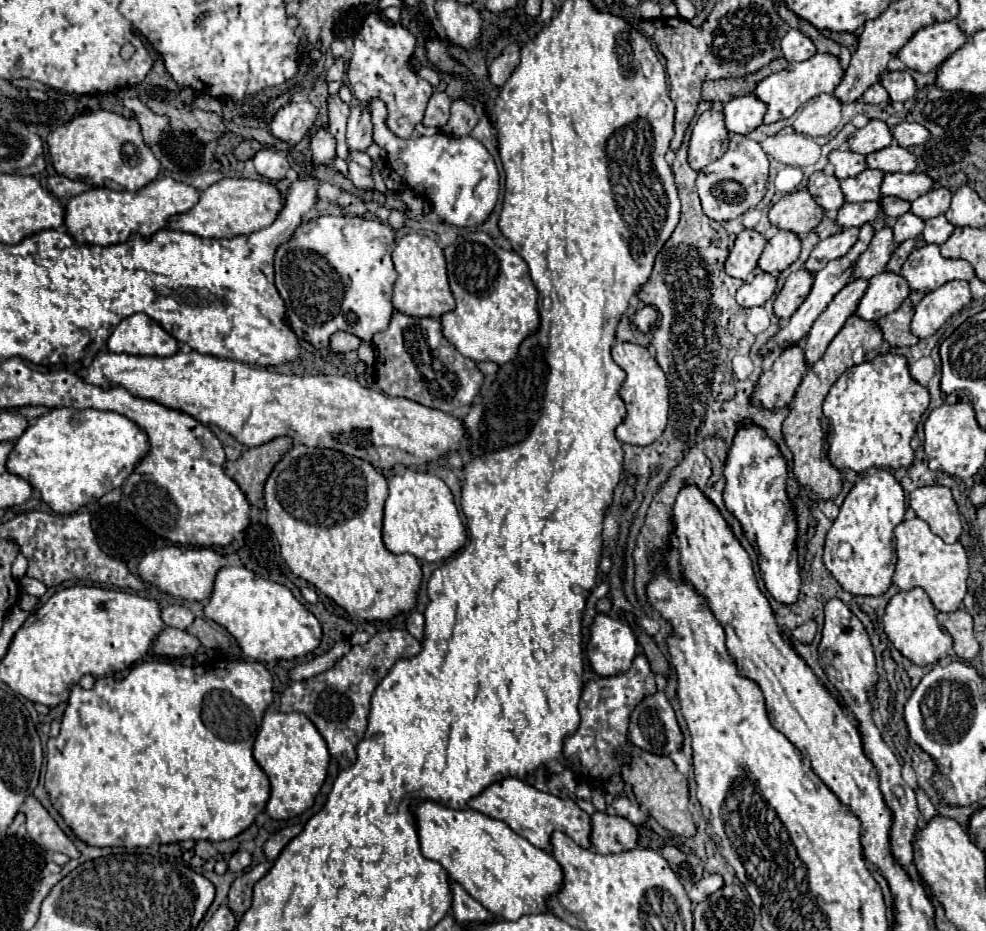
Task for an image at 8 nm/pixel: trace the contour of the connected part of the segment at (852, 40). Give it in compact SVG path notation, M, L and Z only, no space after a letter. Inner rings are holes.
M826 30L822 34L836 40L840 46L850 48L850 50L854 50L854 46L856 46L856 36L852 36L852 34L834 34L834 32L826 32Z

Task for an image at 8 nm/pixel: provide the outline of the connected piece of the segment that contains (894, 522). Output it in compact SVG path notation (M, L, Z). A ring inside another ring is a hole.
M874 470L874 472L876 474L866 474L862 478L862 482L852 486L844 504L840 506L838 518L834 520L832 528L826 534L826 544L824 544L824 566L832 572L832 576L838 580L838 584L854 596L882 596L890 588L894 568L896 568L894 528L904 520L904 512L906 512L904 490L902 490L900 482L888 470ZM842 542L848 542L852 546L852 560L848 560L846 564L842 564L842 560L836 556L836 548Z

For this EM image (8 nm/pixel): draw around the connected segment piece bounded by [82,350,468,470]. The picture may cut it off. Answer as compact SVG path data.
M180 350L168 358L98 352L88 366L88 374L82 374L82 378L84 382L104 390L122 386L132 396L154 400L166 408L180 410L204 426L218 426L248 448L266 444L278 436L290 436L294 442L300 442L304 446L332 448L344 454L358 456L362 460L368 460L378 470L392 468L394 464L424 464L428 460L436 460L440 454L446 454L450 448L468 450L468 438L462 422L454 416L406 398L390 398L384 392L364 388L360 386L360 382L346 376L288 376L270 372L266 368L254 368L238 360L200 354L196 350Z

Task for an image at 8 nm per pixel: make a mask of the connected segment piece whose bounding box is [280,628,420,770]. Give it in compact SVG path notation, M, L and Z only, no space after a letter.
M384 628L376 632L366 644L352 646L346 656L342 656L332 668L316 674L308 680L290 684L280 702L282 712L302 712L306 714L318 732L324 736L330 754L338 760L340 768L348 768L356 762L356 744L362 740L368 724L370 696L378 682L386 676L392 664L400 658L410 658L420 652L420 642L408 634L408 630Z

